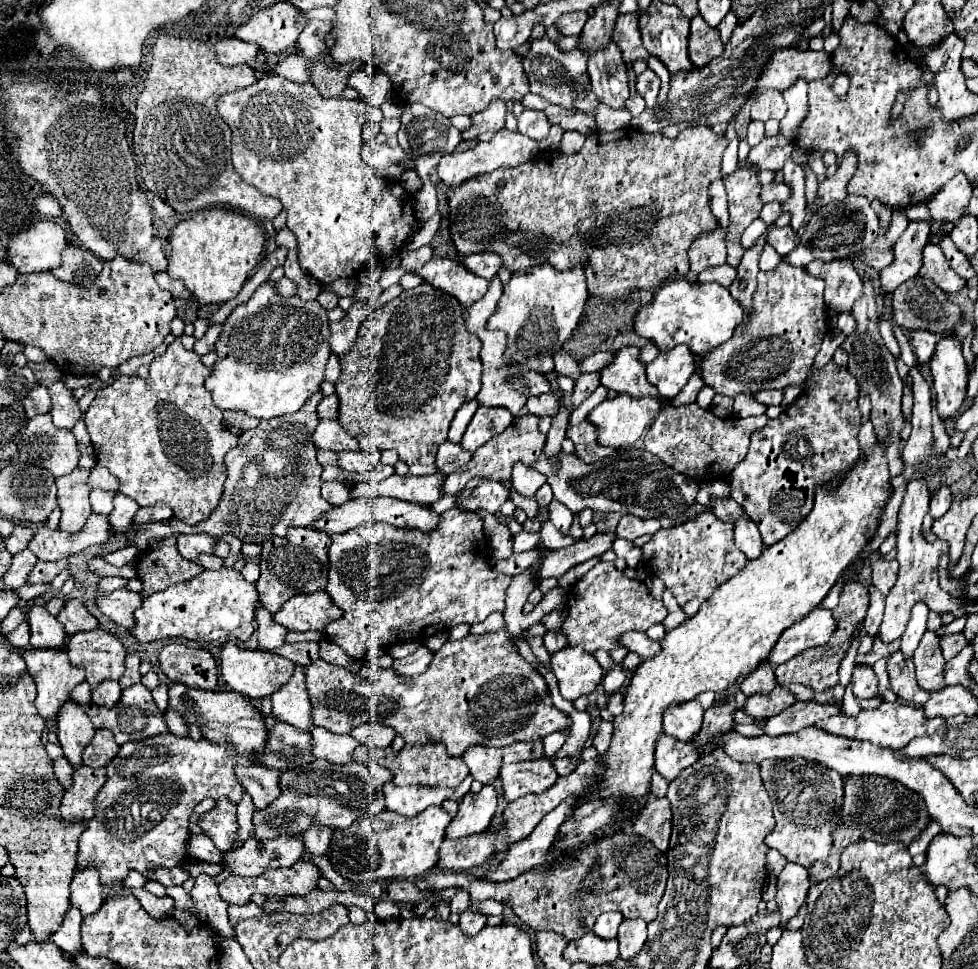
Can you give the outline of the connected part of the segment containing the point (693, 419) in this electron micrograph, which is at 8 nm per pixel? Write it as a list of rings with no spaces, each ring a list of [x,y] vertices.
[[[686,404],[684,408],[664,406],[654,424],[646,434],[646,450],[656,454],[664,464],[676,472],[702,482],[702,478],[730,480],[732,468],[744,460],[750,444],[750,434],[762,428],[768,418],[716,418],[708,408],[702,410],[698,404]]]

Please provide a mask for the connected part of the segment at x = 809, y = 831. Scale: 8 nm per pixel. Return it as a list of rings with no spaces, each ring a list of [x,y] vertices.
[[[764,760],[758,764],[760,778],[774,804],[776,826],[766,836],[766,846],[778,850],[788,862],[808,868],[816,860],[824,860],[832,848],[834,824],[840,820],[844,782],[838,772],[814,760]]]

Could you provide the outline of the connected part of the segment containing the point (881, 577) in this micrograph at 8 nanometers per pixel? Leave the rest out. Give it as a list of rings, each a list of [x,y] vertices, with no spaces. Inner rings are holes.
[[[878,558],[872,562],[872,584],[882,592],[888,594],[892,590],[892,586],[896,584],[898,578],[898,560],[884,560]]]

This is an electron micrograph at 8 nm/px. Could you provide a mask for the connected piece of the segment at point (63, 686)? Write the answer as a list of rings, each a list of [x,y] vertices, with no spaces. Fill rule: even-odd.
[[[68,640],[64,642],[62,648],[26,648],[24,660],[26,660],[26,672],[32,676],[36,684],[36,708],[40,710],[40,716],[52,724],[56,724],[56,712],[68,700],[72,688],[84,680],[84,668],[82,666],[72,666],[68,654]]]

